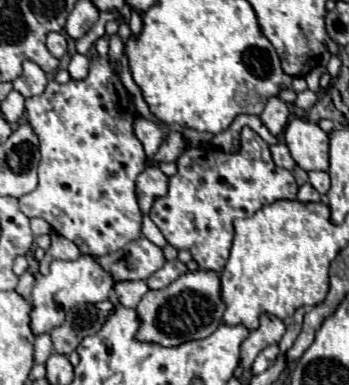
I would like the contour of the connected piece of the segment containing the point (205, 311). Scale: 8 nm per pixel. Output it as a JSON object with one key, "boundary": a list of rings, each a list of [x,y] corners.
{"boundary":[[[196,270],[182,274],[182,278],[178,278],[176,282],[162,290],[150,290],[136,306],[136,316],[140,320],[136,340],[174,348],[184,342],[210,336],[222,324],[222,314],[226,308],[218,294],[220,290],[218,278],[220,276],[216,272]]]}

